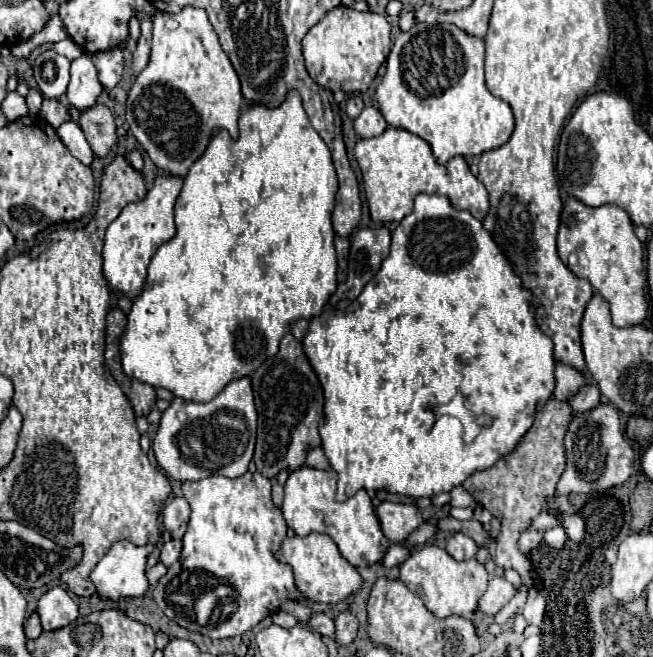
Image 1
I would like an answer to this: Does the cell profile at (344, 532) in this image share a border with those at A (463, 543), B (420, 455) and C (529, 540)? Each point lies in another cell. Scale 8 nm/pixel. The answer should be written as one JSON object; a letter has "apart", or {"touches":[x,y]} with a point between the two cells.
{"A":"apart","B":{"touches":[336,489]},"C":"apart"}

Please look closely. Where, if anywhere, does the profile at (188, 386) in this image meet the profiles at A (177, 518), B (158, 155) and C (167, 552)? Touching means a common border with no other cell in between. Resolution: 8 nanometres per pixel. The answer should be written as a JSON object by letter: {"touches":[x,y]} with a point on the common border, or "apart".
{"A":"apart","B":{"touches":[212,137]},"C":"apart"}

